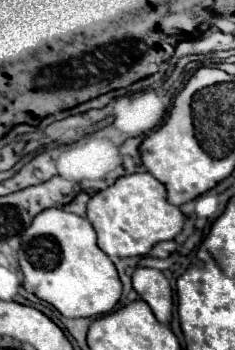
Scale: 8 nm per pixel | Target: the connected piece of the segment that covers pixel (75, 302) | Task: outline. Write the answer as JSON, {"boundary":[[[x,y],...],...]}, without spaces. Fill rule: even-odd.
{"boundary":[[[60,208],[42,210],[24,232],[18,258],[24,274],[24,288],[52,304],[66,318],[106,314],[122,296],[122,282],[116,266],[96,246],[92,224],[78,214]]]}

